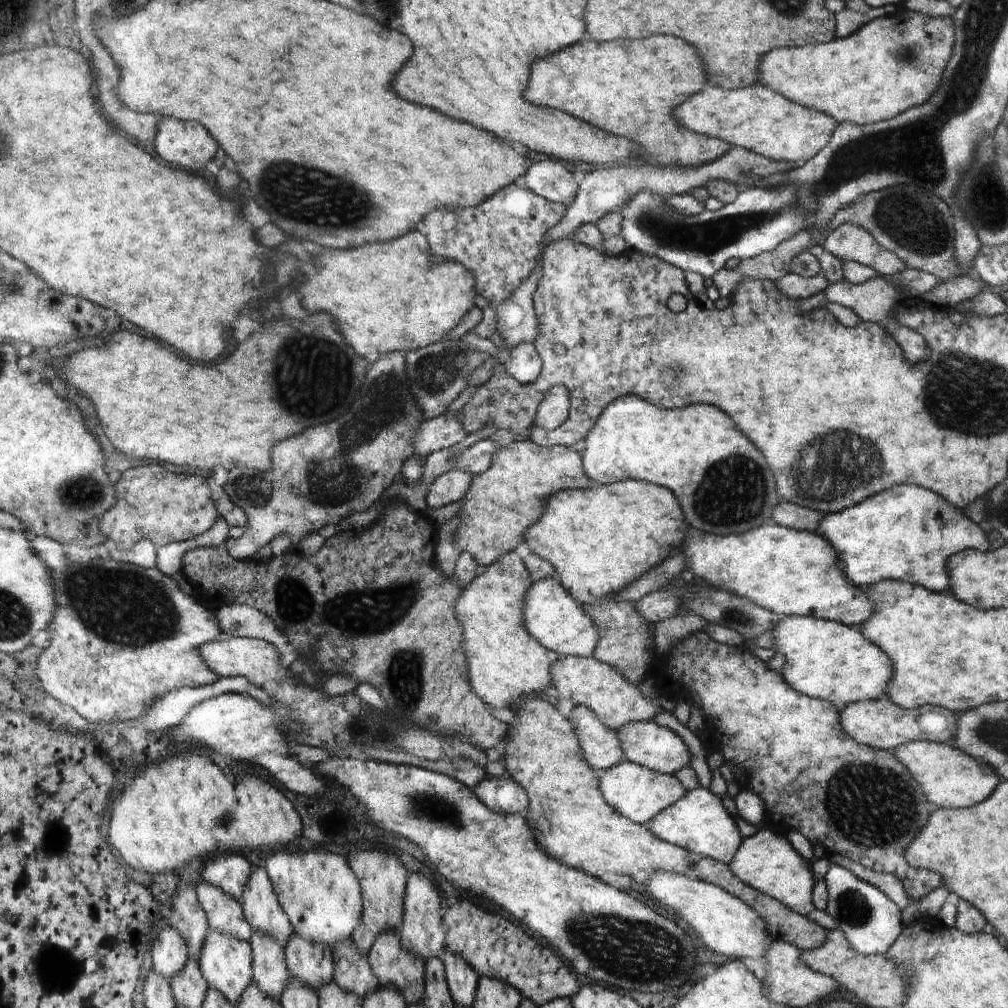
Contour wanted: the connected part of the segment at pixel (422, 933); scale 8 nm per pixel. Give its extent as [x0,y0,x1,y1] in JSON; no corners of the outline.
[399,872,448,962]

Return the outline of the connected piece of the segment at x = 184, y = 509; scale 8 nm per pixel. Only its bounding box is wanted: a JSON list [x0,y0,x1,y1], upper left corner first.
[101,464,221,551]

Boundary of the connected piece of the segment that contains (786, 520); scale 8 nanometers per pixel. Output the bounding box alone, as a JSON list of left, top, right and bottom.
[771,501,825,533]

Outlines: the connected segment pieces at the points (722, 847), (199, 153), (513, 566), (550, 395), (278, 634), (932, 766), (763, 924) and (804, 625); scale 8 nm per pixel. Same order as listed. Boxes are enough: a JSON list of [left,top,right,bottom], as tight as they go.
[[648,787,744,865],[156,118,220,170],[455,552,561,709],[533,384,568,431],[218,605,299,668],[893,741,1002,808],[644,871,774,960],[773,615,894,710]]

